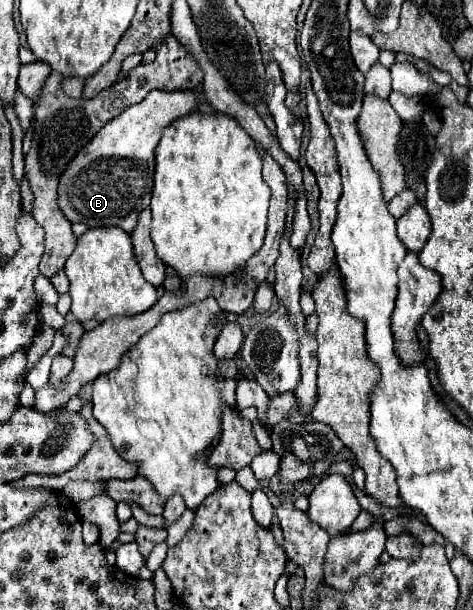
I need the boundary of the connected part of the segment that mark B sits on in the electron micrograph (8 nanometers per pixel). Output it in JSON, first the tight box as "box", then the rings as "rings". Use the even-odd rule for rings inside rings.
{"box":[57,90,197,232],"rings":[[[151,90],[147,98],[135,106],[125,108],[117,118],[109,120],[89,142],[83,146],[71,162],[65,166],[59,188],[57,188],[57,202],[61,212],[69,222],[83,222],[89,228],[97,226],[119,226],[125,232],[133,232],[137,224],[137,216],[141,210],[145,210],[151,202],[151,188],[153,188],[153,172],[155,172],[155,156],[153,150],[161,138],[163,128],[177,120],[179,116],[185,116],[185,112],[193,112],[197,98],[191,92],[163,92],[163,90]]]}

